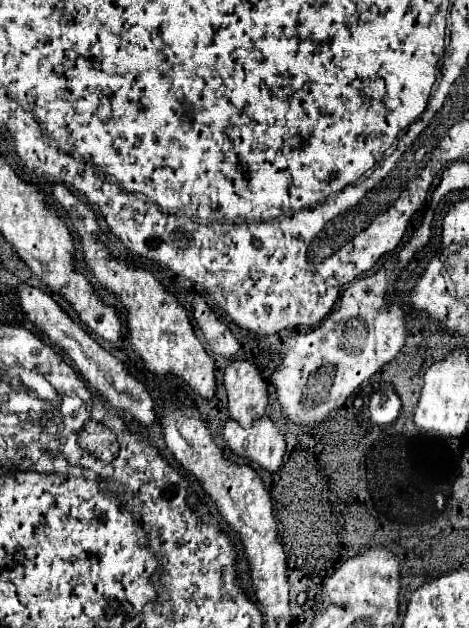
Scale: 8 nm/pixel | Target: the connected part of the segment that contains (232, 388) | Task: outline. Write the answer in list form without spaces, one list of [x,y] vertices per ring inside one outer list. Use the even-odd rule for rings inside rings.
[[[232,361],[224,371],[224,385],[228,391],[230,419],[238,421],[242,427],[252,427],[254,421],[264,415],[264,409],[268,405],[266,381],[260,377],[260,371],[248,361]]]

